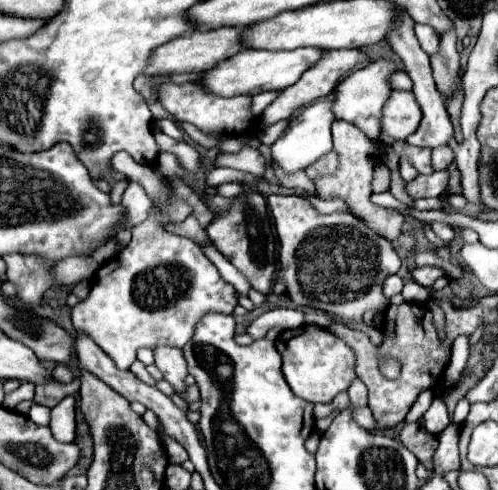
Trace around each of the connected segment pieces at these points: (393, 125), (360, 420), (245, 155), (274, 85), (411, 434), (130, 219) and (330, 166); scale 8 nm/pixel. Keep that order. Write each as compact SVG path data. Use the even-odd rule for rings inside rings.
M393 90L393 96L385 104L383 112L383 130L395 138L395 140L407 140L411 136L419 122L421 122L421 108L415 102L413 92Z
M367 406L365 408L357 408L357 412L353 416L355 416L357 424L361 424L363 428L377 430L377 422L375 422L375 418L373 418L373 414L371 414L371 410Z
M243 146L237 153L221 153L214 161L215 167L227 167L262 176L266 169L266 163L258 150Z
M295 48L295 50L243 50L237 56L221 62L221 66L209 70L203 80L211 92L217 96L239 96L239 94L261 94L265 90L283 90L295 84L307 68L311 68L325 50L321 48Z
M411 422L401 430L401 442L417 456L419 462L425 464L425 468L433 470L433 452L437 450L435 434L427 434L427 430L419 422Z
M139 182L129 184L129 188L123 194L121 204L125 204L127 226L131 226L131 228L141 224L149 216L149 210L153 208L153 200L145 194L145 190L143 190L143 186Z
M329 152L327 156L323 156L319 162L315 162L315 164L311 164L309 168L307 168L307 174L309 174L309 178L317 178L317 176L323 176L323 174L329 174L329 172L333 172L337 168L337 154L335 152Z

